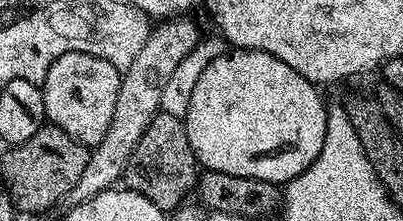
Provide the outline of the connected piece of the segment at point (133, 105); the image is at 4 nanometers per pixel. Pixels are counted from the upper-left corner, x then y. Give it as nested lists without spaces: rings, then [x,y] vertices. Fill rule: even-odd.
[[[174,17],[158,22],[150,30],[143,49],[135,53],[135,61],[124,68],[119,97],[115,101],[115,114],[111,117],[111,126],[107,128],[107,137],[99,141],[97,147],[92,148],[87,161],[87,169],[83,169],[83,177],[75,181],[75,185],[68,193],[70,204],[86,203],[91,197],[99,193],[116,188],[122,182],[123,176],[129,170],[129,158],[135,153],[135,145],[139,145],[139,137],[143,137],[147,125],[161,111],[160,98],[163,87],[178,68],[183,57],[195,49],[203,38],[202,32],[197,32],[197,27],[189,17]],[[122,174],[122,175],[121,175]]]

